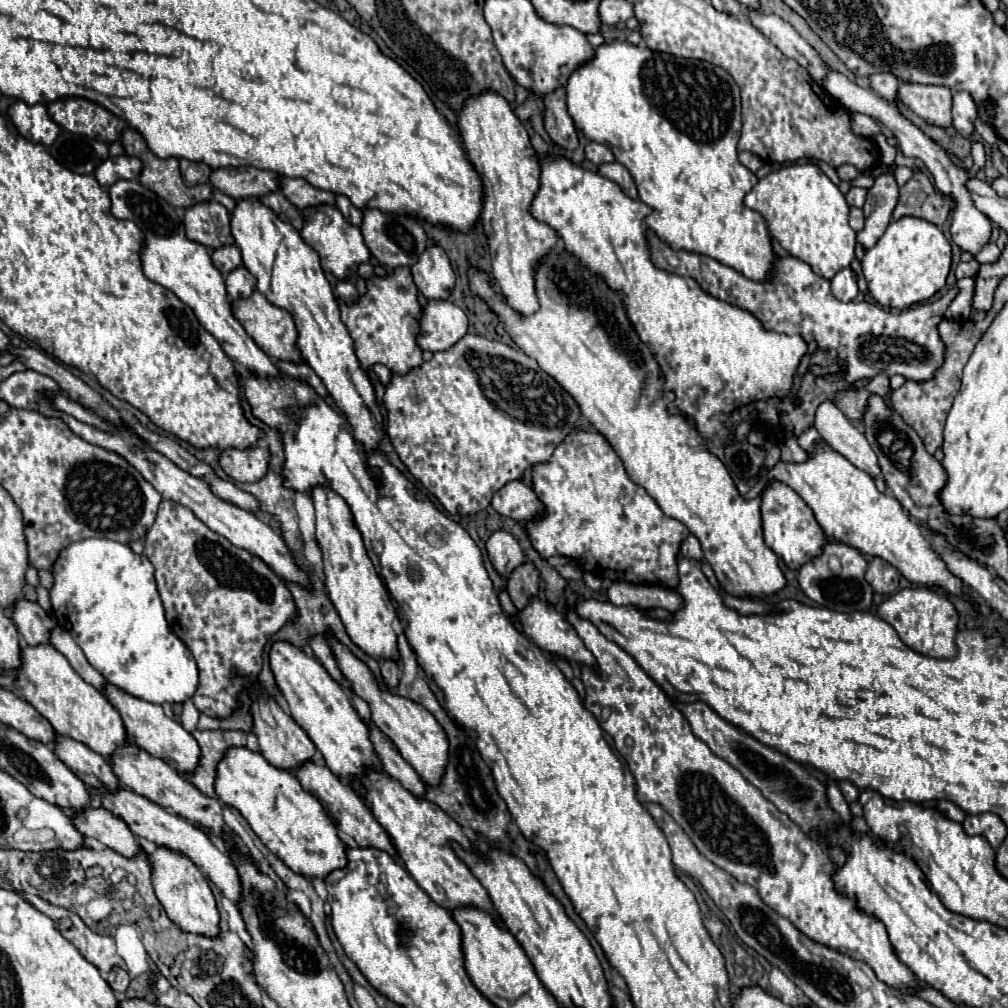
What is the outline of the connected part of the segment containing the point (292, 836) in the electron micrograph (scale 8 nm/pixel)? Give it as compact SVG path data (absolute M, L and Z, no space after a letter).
M229 747L217 763L215 793L225 805L239 809L259 839L295 873L325 879L333 869L347 865L347 845L339 839L321 803L301 787L291 771L277 769L261 753L249 747Z

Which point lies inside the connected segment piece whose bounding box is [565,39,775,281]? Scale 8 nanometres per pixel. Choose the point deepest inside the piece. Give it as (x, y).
(674, 123)

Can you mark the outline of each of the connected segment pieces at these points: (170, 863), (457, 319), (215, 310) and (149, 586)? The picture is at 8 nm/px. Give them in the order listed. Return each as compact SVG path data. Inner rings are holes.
M157 847L147 857L151 863L151 881L153 881L155 895L161 901L169 919L177 923L183 931L215 937L219 933L219 913L215 907L215 897L209 889L203 871L189 857L167 847Z
M427 301L421 307L417 343L425 351L445 351L467 333L467 315L449 301Z
M121 179L113 183L109 187L109 195L111 195L111 213L117 219L135 221L145 233L145 245L141 251L145 275L151 281L171 289L183 303L187 303L195 311L199 323L221 343L221 349L239 365L243 365L249 373L263 379L279 377L281 373L273 365L273 361L257 347L257 343L245 333L241 323L233 317L221 273L213 267L209 251L203 245L187 239L179 211L173 209L165 199L157 197L153 191L145 189L137 179L131 181Z
M85 539L61 549L51 573L51 611L61 627L67 631L71 629L73 639L83 649L87 661L105 677L105 681L133 697L159 705L183 703L193 697L199 683L195 659L165 621L165 609L153 577L155 569L145 555L137 555L129 545L111 539Z

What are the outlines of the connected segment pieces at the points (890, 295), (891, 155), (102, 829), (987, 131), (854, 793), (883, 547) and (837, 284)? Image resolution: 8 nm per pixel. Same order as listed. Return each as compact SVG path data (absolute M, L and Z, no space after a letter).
M901 217L899 221L891 221L887 231L879 239L879 243L865 251L861 265L863 265L863 275L867 279L867 285L869 285L869 293L881 307L907 309L915 303L927 301L945 285L945 279L951 269L951 245L937 225L919 217Z
M883 134L876 135L872 140L877 145L882 163L885 165L891 165L895 160L897 148L889 145Z
M87 807L79 813L73 813L71 821L85 837L95 837L105 847L111 847L125 857L133 857L139 851L139 841L125 821L103 807Z
M977 119L977 123L975 123L975 131L981 135L981 139L983 139L985 143L989 143L991 149L997 149L997 137L995 137L993 129L991 129L987 123L983 123L981 119Z
M841 781L841 783L839 783L839 789L841 789L841 793L843 793L843 797L845 797L847 803L857 801L857 797L859 797L859 789L855 789L853 783L849 783L849 781Z
M825 441L815 443L803 463L779 461L769 475L801 495L801 499L813 509L817 523L829 539L847 543L861 553L879 555L887 563L895 565L895 569L899 569L909 581L941 585L951 593L961 593L961 579L947 571L945 563L931 549L919 525L903 511L901 503L895 497L887 497L877 491L873 479L865 471L857 469L847 457L837 453Z
M851 267L841 269L833 279L831 279L831 291L839 301L853 301L859 293L857 289L857 277Z

